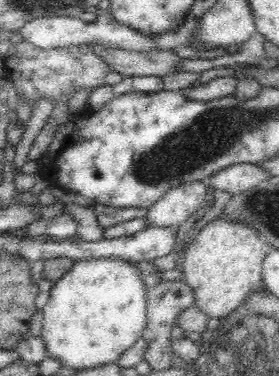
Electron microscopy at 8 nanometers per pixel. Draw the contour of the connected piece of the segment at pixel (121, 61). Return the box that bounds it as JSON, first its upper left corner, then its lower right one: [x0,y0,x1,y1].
[96,46,182,78]

